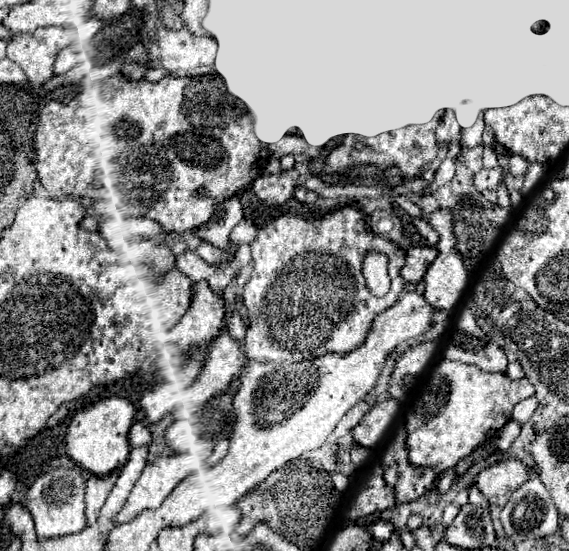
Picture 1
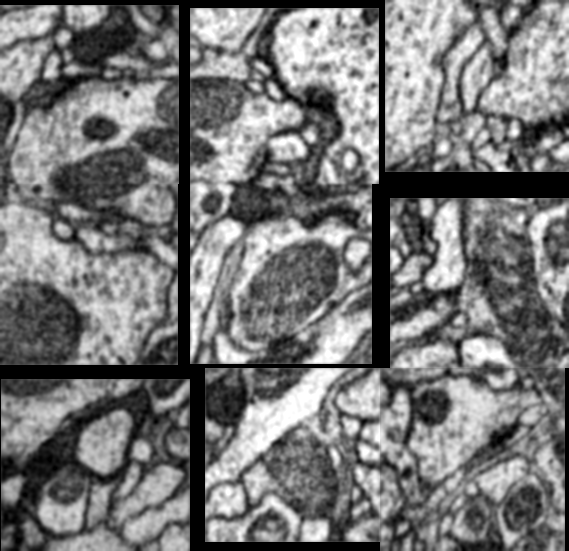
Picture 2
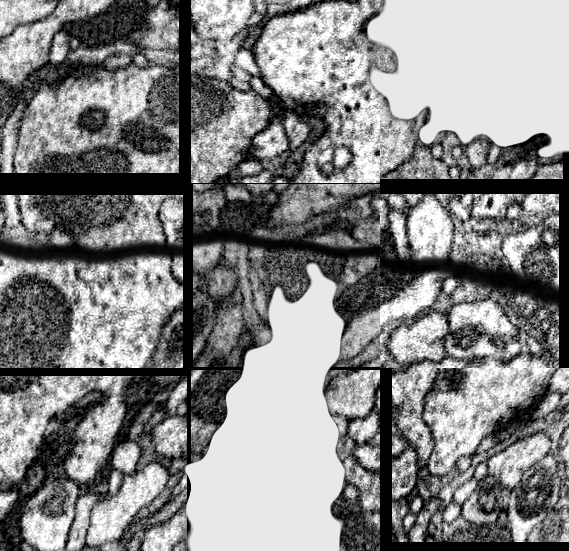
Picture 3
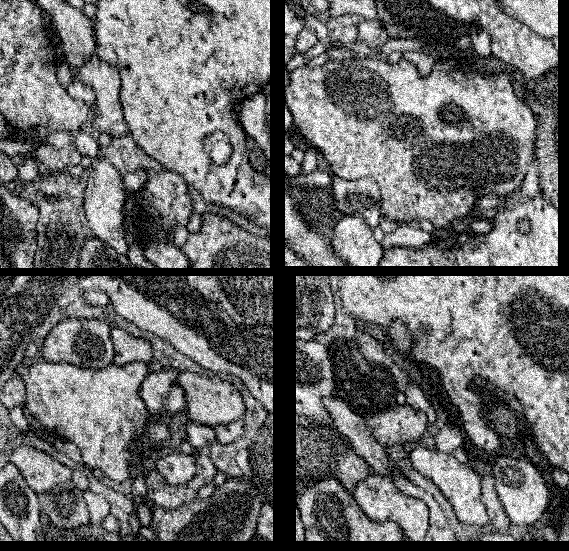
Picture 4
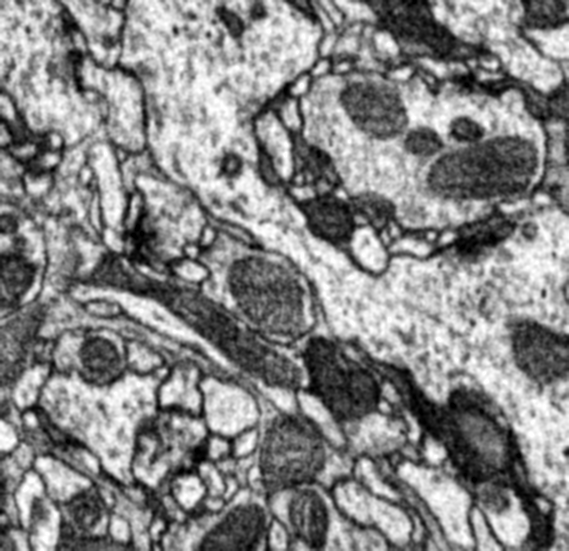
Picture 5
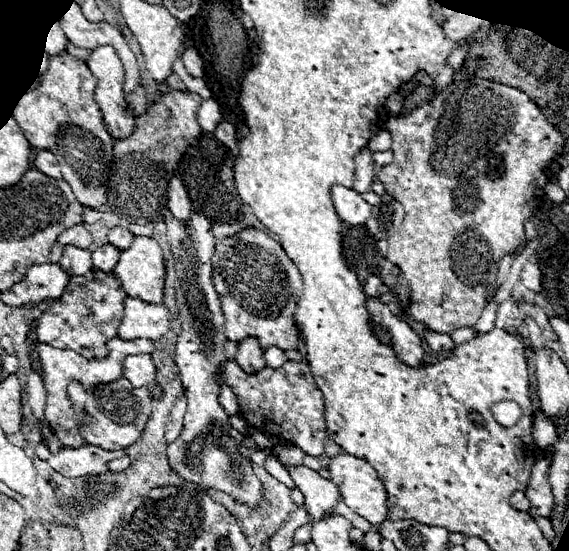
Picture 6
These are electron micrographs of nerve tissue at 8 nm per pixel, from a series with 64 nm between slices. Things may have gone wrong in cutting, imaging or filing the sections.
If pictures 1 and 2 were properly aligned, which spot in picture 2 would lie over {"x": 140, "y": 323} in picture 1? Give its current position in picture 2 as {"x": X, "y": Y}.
{"x": 124, "y": 330}

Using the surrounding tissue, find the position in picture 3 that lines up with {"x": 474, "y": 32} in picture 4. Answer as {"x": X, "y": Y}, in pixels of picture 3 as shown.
{"x": 69, "y": 36}

